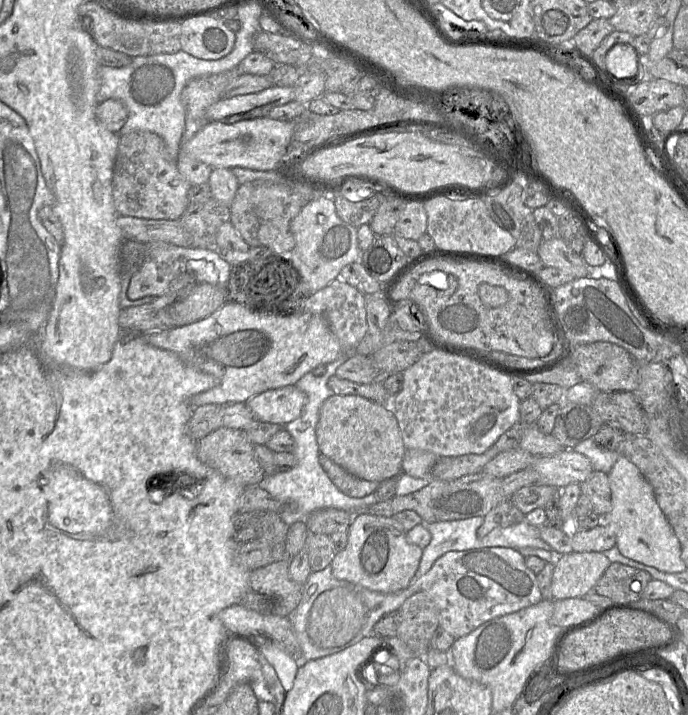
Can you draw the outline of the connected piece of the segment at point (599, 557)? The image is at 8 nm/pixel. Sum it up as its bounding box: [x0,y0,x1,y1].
[552,552,611,600]

